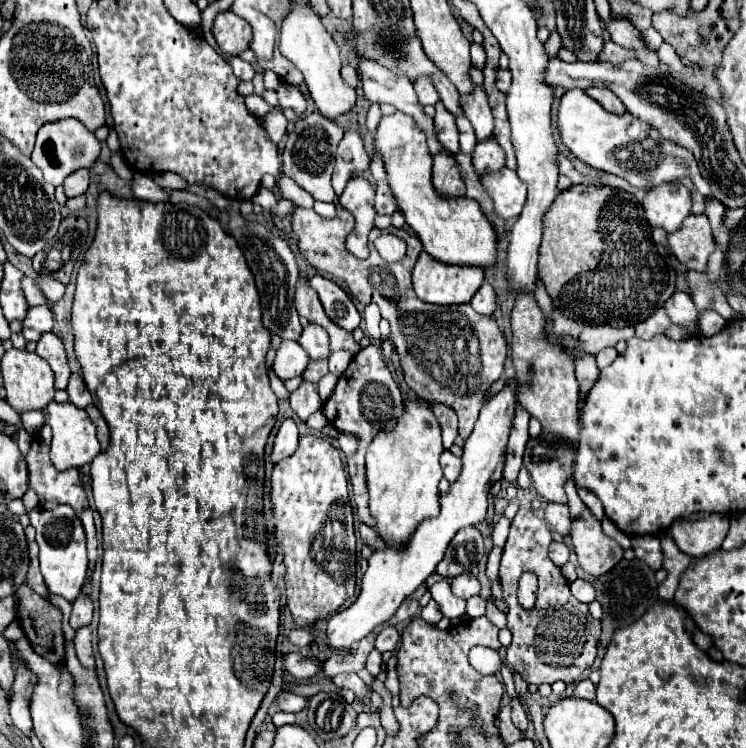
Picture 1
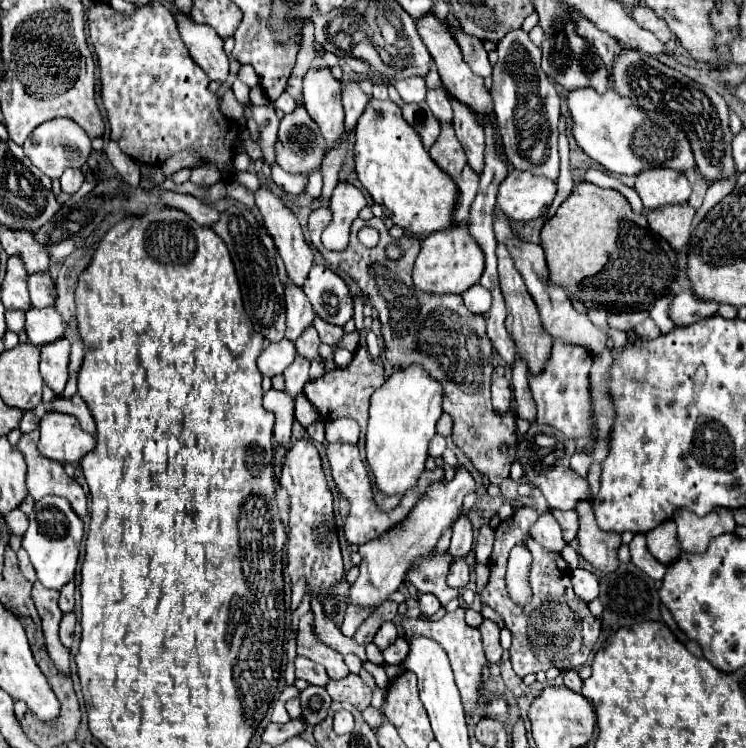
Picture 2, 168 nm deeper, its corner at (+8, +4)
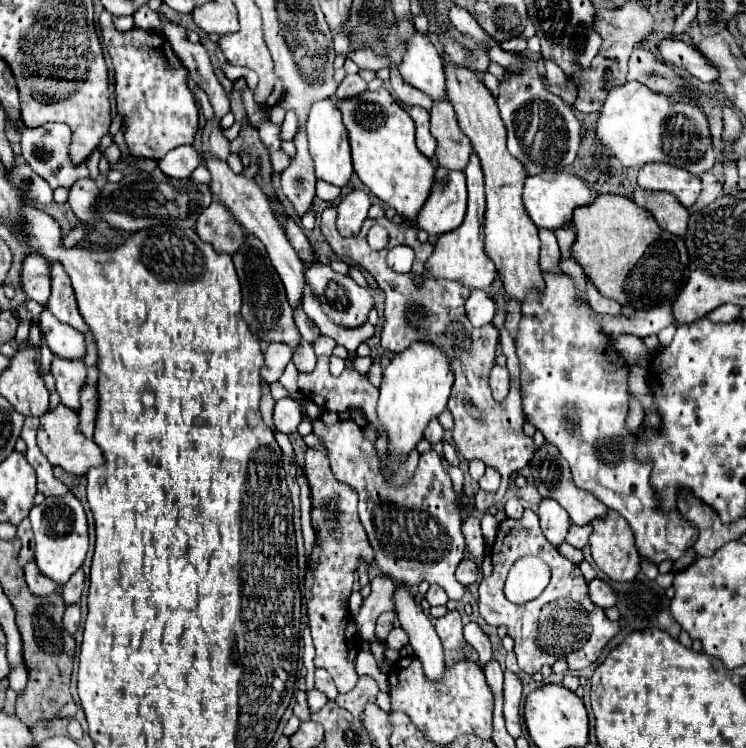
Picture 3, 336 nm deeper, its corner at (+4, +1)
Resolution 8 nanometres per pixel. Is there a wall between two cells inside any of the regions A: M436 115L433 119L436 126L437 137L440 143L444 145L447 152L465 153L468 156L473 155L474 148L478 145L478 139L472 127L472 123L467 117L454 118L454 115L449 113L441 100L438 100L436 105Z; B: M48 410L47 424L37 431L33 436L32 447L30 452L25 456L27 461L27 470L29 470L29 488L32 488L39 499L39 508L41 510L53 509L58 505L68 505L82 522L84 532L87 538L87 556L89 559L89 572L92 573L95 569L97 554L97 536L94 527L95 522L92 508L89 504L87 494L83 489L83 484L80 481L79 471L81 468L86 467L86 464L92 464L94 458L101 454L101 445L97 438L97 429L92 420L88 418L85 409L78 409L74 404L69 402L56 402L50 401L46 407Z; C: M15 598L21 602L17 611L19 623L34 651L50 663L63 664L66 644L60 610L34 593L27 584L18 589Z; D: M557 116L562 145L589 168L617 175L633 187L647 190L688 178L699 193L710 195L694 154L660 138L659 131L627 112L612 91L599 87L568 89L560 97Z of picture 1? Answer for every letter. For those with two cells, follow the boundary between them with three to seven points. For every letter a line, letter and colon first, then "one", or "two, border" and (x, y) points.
A: two, border (456, 118), (455, 124), (458, 131), (460, 151)
B: two, border (47, 423), (52, 432), (48, 454), (52, 465), (59, 470), (70, 467), (79, 469)
C: one
D: two, border (584, 91), (610, 112), (620, 115), (627, 112)

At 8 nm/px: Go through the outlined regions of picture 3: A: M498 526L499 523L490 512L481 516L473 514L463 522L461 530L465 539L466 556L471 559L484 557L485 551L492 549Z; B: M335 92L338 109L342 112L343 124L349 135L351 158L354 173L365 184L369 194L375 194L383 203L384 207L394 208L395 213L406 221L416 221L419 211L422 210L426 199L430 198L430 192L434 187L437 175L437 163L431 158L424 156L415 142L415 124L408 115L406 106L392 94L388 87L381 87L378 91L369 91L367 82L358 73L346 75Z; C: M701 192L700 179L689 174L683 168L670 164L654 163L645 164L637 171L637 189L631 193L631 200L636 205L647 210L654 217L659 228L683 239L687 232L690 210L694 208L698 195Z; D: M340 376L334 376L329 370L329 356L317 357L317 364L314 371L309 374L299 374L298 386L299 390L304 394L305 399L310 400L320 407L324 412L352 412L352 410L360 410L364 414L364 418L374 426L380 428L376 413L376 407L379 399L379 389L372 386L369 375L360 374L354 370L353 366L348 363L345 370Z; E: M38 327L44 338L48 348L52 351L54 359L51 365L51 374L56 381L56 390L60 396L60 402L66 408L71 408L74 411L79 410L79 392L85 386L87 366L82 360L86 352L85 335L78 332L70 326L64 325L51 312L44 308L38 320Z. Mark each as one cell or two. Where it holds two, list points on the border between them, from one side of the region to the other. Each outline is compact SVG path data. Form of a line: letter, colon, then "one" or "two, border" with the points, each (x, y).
A: two, border (480, 516), (480, 531), (484, 540), (485, 550)
B: two, border (368, 91), (352, 97), (337, 101)
C: two, border (637, 187), (648, 191), (671, 193), (689, 210)
D: one
E: two, border (54, 356), (57, 355), (71, 360), (81, 359)

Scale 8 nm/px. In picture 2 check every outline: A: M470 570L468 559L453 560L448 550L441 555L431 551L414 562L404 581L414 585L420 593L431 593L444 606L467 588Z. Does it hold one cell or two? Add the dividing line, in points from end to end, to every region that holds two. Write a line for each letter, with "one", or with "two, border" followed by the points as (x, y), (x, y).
A: two, border (453, 560), (448, 568), (446, 582), (460, 590)

